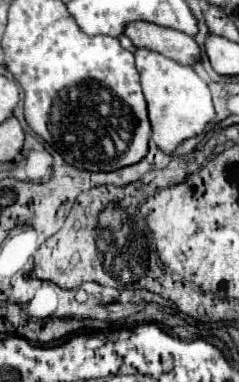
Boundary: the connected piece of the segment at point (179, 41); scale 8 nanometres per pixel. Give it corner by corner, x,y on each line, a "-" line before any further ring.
131,21
125,25
125,35
135,43
135,47
163,53
183,65
191,65
199,59
199,45
195,39
177,29
161,27
149,21

